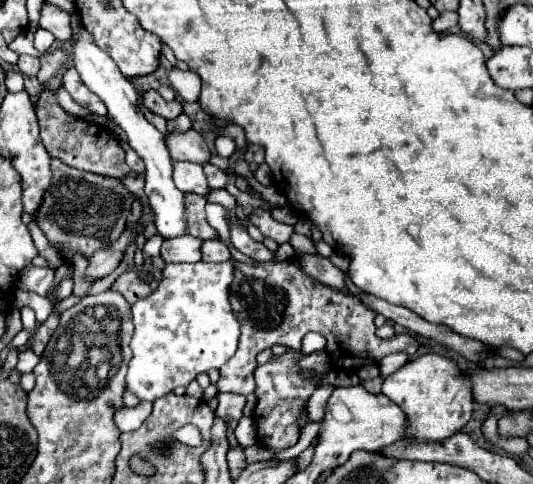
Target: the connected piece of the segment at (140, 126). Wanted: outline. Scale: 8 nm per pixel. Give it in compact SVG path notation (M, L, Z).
M79 23L79 33L71 41L71 59L73 67L81 75L83 83L107 105L109 117L127 133L129 145L137 151L137 155L145 161L145 195L149 199L149 205L155 213L155 225L157 231L163 237L179 237L185 233L185 203L183 193L173 185L173 161L169 155L169 149L165 145L165 137L143 117L139 105L137 105L137 91L131 85L129 79L121 75L113 59L95 45L93 35Z

